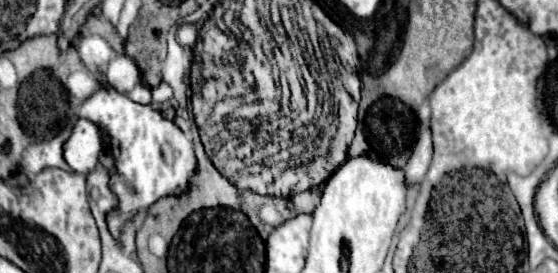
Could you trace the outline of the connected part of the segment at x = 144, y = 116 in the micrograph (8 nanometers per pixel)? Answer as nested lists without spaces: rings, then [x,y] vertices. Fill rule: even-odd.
[[[101,86],[81,104],[79,116],[103,128],[109,144],[107,150],[115,158],[115,168],[109,174],[109,186],[119,204],[105,214],[109,232],[115,238],[121,236],[125,222],[133,220],[139,212],[145,214],[159,198],[189,192],[189,180],[197,174],[195,148],[163,110],[153,104],[133,102],[127,94],[121,94],[111,86]]]

